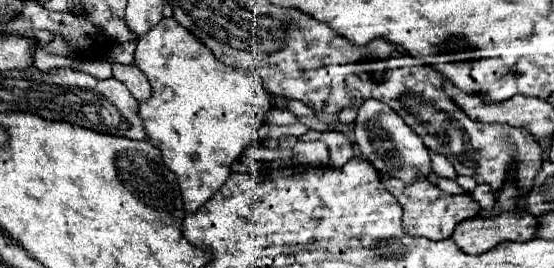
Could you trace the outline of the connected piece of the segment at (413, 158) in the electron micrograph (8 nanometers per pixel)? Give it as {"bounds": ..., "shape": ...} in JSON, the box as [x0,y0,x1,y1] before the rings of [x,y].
{"bounds":[355,98,433,182],"shape":[[[371,98],[363,102],[361,112],[357,112],[355,142],[361,154],[375,166],[375,170],[397,176],[403,182],[413,182],[433,172],[429,164],[429,150],[425,148],[423,140],[415,132],[409,130],[409,126],[401,120],[397,112],[393,112],[387,104],[381,104],[379,100]]]}

